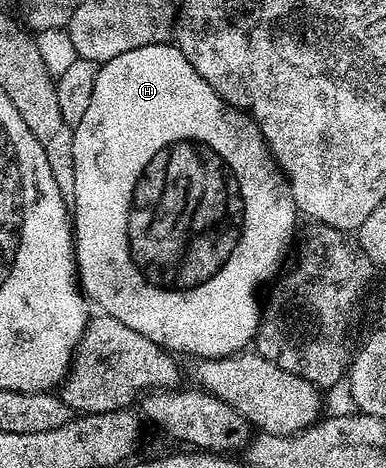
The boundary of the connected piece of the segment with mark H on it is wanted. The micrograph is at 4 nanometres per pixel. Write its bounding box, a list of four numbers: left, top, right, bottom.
[73,43,297,359]

